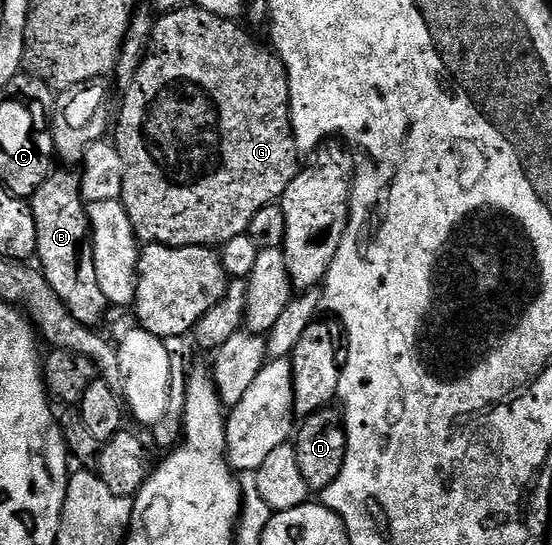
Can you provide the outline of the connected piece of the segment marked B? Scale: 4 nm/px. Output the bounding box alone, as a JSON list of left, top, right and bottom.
[30,170,110,328]

